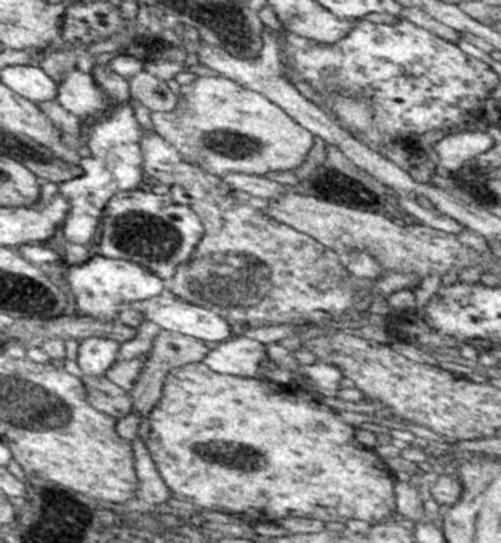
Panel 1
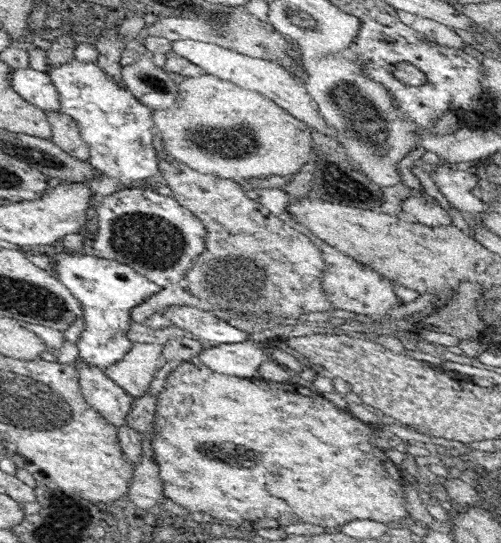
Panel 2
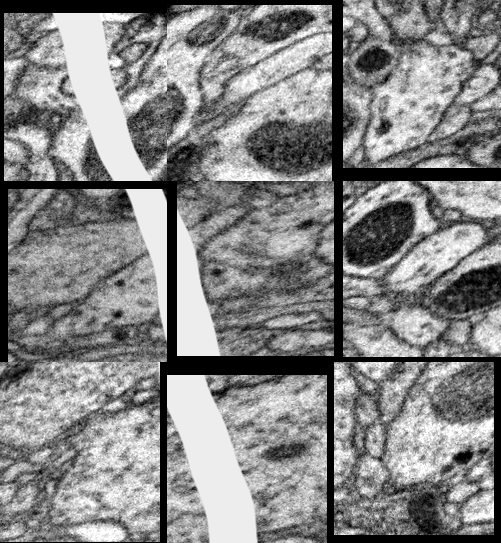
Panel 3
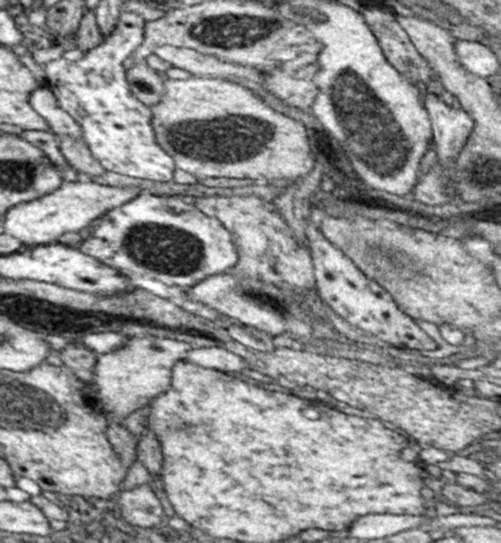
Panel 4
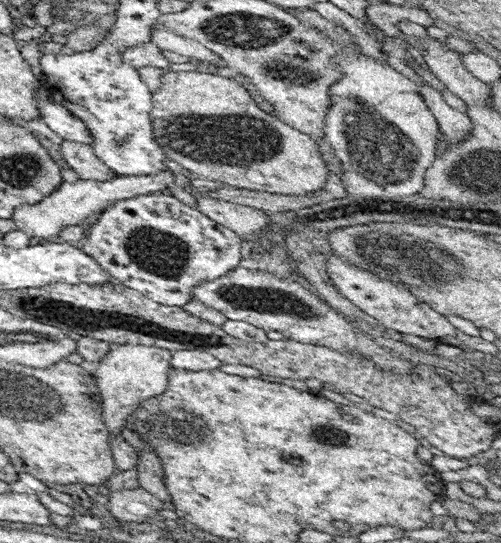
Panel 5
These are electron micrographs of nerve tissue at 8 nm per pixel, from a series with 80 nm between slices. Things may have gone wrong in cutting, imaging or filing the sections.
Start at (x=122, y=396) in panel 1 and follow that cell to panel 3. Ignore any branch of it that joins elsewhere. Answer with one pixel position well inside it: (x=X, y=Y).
(x=391, y=396)

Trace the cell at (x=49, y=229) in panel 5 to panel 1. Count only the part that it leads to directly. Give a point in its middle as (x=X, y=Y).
(x=5, y=226)

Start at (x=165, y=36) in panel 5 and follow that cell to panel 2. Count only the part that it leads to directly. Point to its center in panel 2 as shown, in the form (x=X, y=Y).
(x=260, y=75)

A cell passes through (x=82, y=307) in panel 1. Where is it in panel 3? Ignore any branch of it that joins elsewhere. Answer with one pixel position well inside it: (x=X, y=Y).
(x=411, y=277)

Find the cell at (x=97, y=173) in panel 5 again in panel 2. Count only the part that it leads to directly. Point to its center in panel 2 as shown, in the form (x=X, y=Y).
(x=65, y=134)

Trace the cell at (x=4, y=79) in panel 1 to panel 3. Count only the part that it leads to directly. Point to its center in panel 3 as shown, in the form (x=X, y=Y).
(x=482, y=82)

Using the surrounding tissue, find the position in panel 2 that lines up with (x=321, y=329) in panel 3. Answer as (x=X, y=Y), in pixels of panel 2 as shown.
(x=204, y=348)

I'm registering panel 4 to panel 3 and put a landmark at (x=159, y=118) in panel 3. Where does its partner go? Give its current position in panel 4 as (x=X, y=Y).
(x=355, y=97)

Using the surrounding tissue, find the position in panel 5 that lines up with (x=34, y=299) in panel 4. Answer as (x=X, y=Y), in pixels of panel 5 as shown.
(x=49, y=297)

